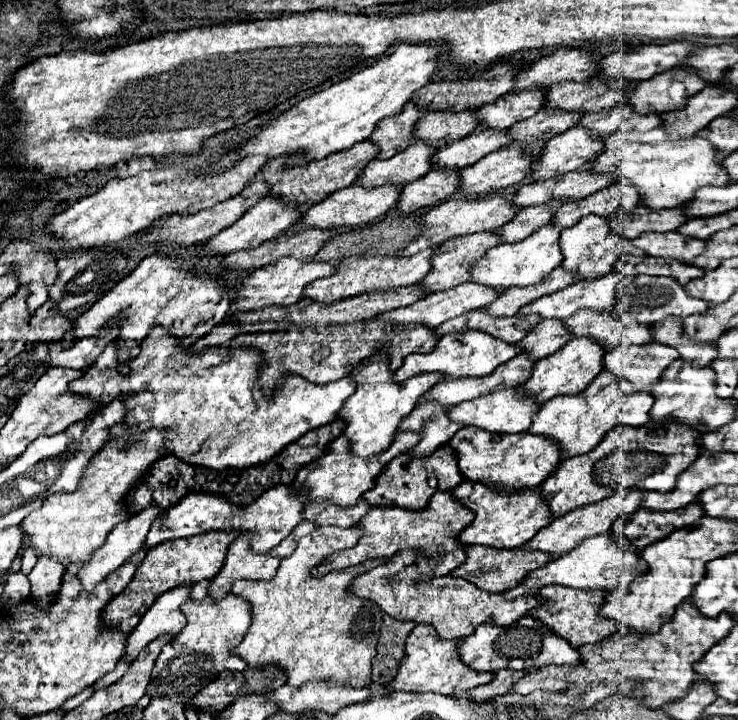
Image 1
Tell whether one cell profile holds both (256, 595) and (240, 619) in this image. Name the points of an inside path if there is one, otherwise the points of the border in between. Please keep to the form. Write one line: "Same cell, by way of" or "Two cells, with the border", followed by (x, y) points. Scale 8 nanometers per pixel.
Two cells, with the border (230, 592), (236, 594), (236, 596), (241, 596), (244, 600), (250, 602), (250, 606), (252, 606), (252, 623), (246, 637), (236, 647)

